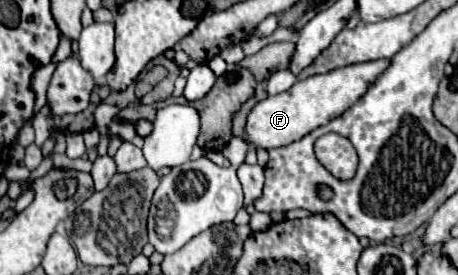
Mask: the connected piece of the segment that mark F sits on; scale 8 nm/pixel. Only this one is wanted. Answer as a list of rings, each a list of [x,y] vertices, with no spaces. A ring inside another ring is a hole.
[[[387,59],[347,65],[329,71],[325,75],[313,75],[305,81],[297,81],[289,91],[283,91],[279,95],[273,97],[269,95],[267,99],[259,101],[247,117],[247,125],[245,125],[247,143],[255,149],[269,151],[303,139],[313,129],[329,123],[331,119],[339,117],[343,111],[347,111],[369,89],[369,85],[387,69],[387,65],[389,65]]]

